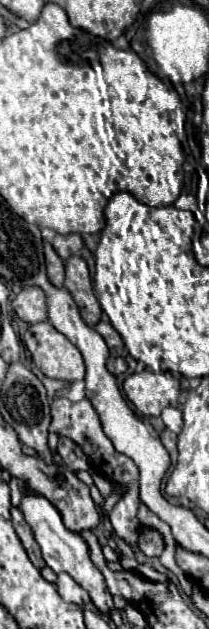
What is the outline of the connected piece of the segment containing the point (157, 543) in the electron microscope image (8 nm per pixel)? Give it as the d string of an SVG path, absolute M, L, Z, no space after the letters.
M142 528L140 538L138 538L138 548L140 548L140 552L144 552L146 556L160 556L160 554L162 554L162 548L164 548L162 536L160 536L156 530Z

